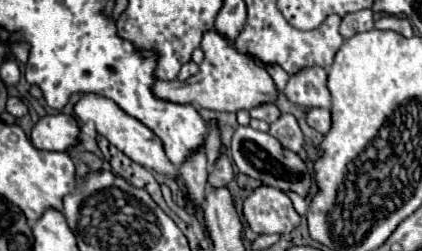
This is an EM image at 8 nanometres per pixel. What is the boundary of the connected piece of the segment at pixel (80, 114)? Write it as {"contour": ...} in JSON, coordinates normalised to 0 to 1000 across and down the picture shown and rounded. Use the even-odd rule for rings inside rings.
{"contour":[[[197,375],[182,406],[178,406],[178,462],[187,486],[206,494],[206,486],[220,486],[225,494],[225,518],[235,542],[254,550],[268,582],[277,582],[291,614],[301,614],[315,645],[344,661],[344,669],[363,669],[400,709],[415,709],[415,661],[396,637],[391,606],[386,606],[386,582],[382,582],[382,558],[344,502],[344,494],[329,494],[325,470],[296,454],[268,398],[258,390],[244,390],[235,375]]]}

